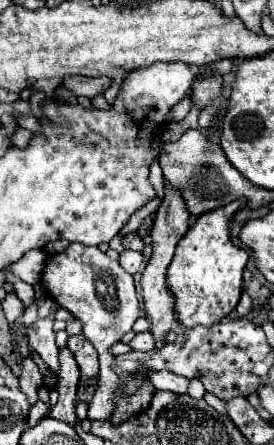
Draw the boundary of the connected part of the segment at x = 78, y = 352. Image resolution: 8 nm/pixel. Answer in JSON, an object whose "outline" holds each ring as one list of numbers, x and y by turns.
{"outline":[[82,335,70,337,68,347,72,349,72,353,76,357,80,373,84,377,96,377,98,375,98,353,94,353,94,347,86,341,86,337,82,337]]}

